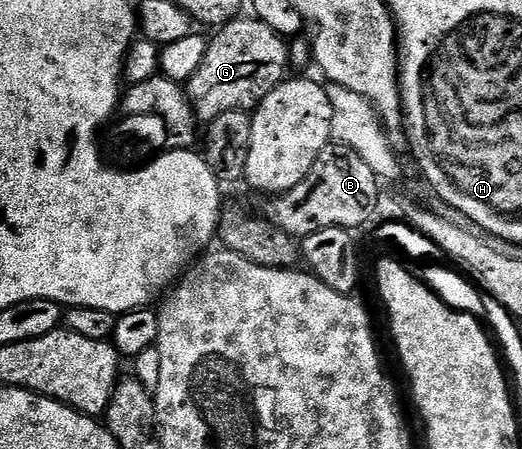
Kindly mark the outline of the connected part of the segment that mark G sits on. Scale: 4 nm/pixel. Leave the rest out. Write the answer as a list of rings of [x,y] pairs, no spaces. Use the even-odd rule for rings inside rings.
[[[255,17],[244,18],[232,19],[208,39],[206,57],[202,57],[198,73],[188,79],[188,100],[201,124],[212,123],[222,113],[255,112],[260,102],[289,74],[290,47],[285,36],[274,33],[274,29],[262,25]]]

